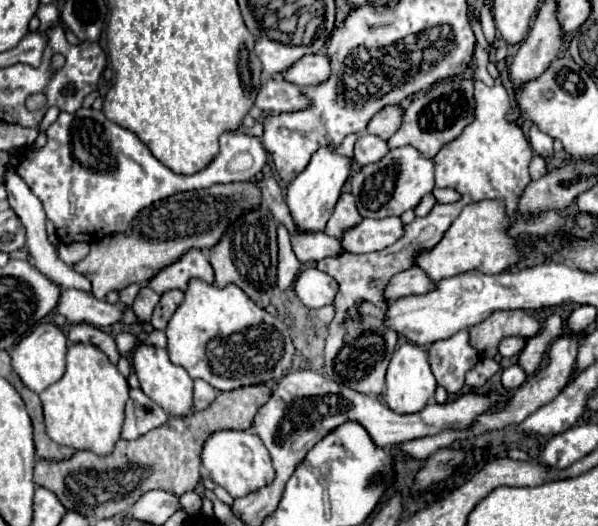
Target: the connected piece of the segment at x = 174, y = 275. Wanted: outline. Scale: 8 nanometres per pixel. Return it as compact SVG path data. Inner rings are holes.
M190 250L178 262L174 262L172 266L168 266L160 274L156 274L148 284L152 286L154 292L162 294L172 288L186 290L188 282L194 278L200 278L206 284L214 284L214 270L202 250Z

